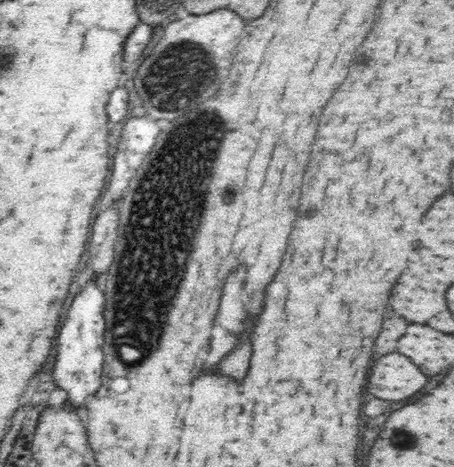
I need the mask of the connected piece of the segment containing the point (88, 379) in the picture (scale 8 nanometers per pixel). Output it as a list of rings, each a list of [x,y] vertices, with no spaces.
[[[92,276],[86,287],[73,298],[64,320],[64,328],[60,332],[60,342],[56,348],[58,350],[56,362],[51,376],[55,386],[68,394],[65,402],[73,408],[82,408],[98,392],[99,386],[102,386],[101,378],[106,358],[103,353],[105,318],[102,316],[102,312],[104,309],[105,294],[102,289],[102,281],[98,280],[98,277]]]

